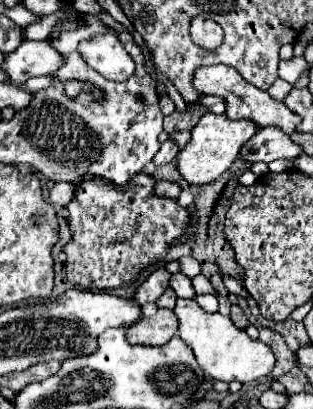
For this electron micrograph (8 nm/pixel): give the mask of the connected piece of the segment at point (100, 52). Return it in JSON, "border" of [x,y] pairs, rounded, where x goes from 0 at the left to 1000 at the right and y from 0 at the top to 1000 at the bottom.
{"border":[[[355,68],[323,83],[297,83],[284,98],[265,98],[252,108],[252,132],[297,171],[367,200],[406,196],[431,171],[425,147],[387,112],[374,78]]]}

